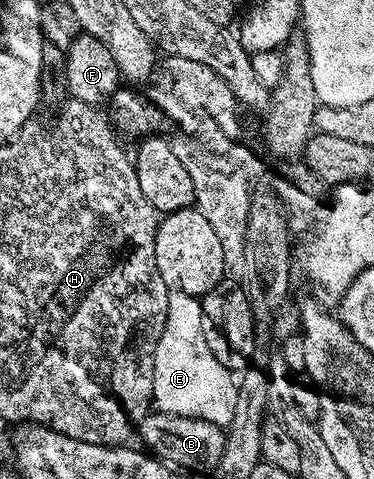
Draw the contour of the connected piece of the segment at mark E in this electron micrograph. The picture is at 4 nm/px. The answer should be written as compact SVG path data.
M171 292L168 319L154 343L153 404L166 414L193 417L226 427L236 410L237 391L235 374L224 368L220 359L208 351L208 343L204 343L201 300Z

